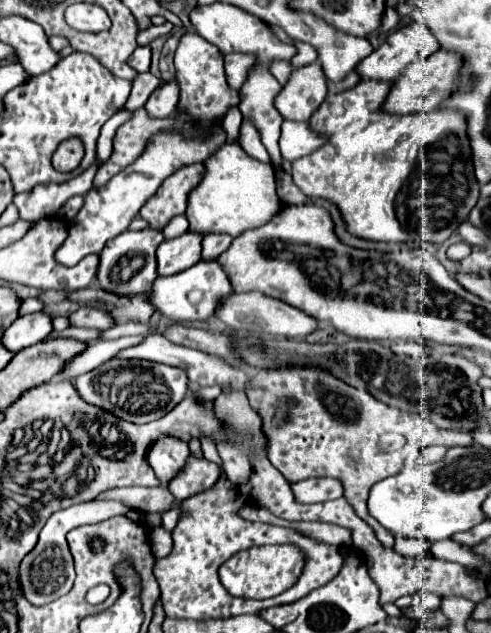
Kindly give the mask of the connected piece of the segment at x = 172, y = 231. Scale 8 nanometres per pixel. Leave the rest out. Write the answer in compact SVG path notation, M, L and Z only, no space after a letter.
M185 213L173 217L173 221L169 221L169 225L163 229L163 235L165 239L173 239L173 237L179 237L181 233L185 233L189 229L189 221L185 217Z

